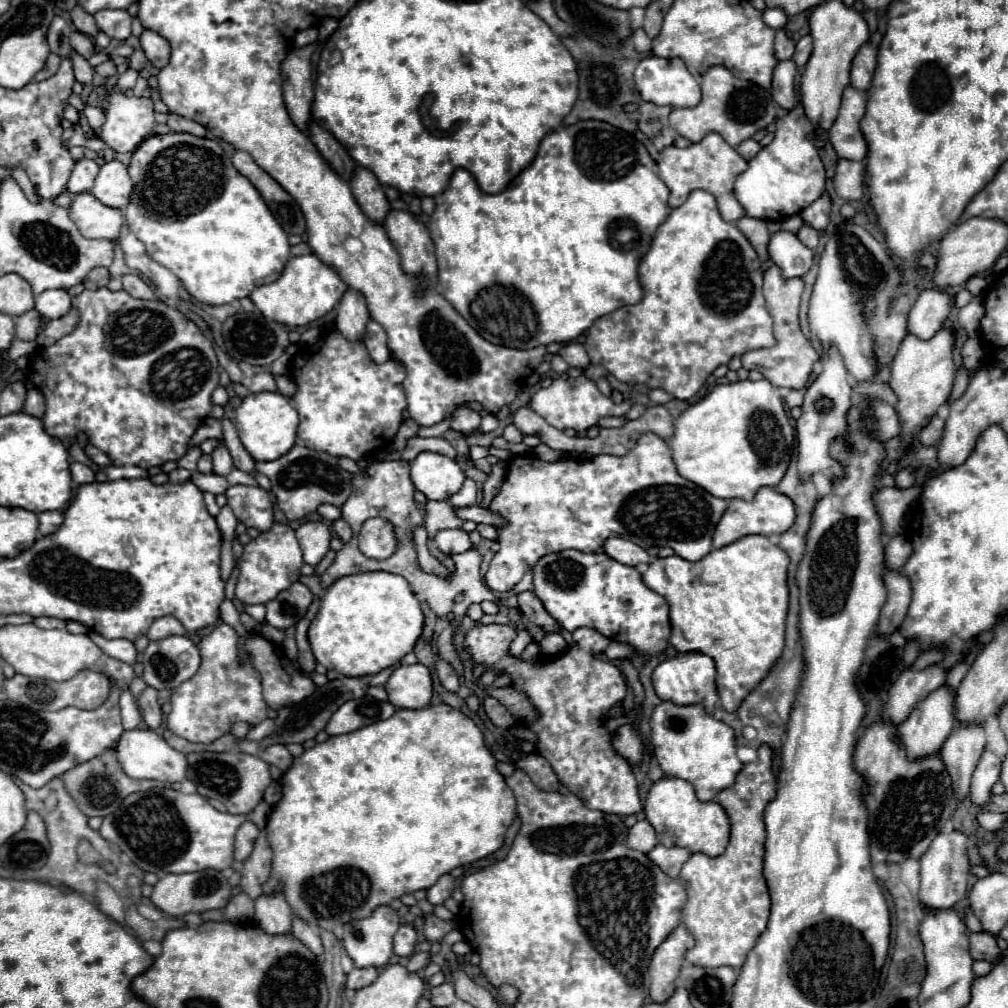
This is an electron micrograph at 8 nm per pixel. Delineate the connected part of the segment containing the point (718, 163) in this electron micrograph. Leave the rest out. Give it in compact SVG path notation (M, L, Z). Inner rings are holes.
M714 132L706 134L702 142L690 144L688 148L668 146L660 152L660 160L658 160L658 174L664 180L664 184L670 188L670 202L668 202L670 208L682 206L688 194L700 188L710 192L716 198L718 210L726 222L734 222L740 216L744 216L744 208L734 196L734 180L746 168L748 168L748 162L720 134L714 134Z

